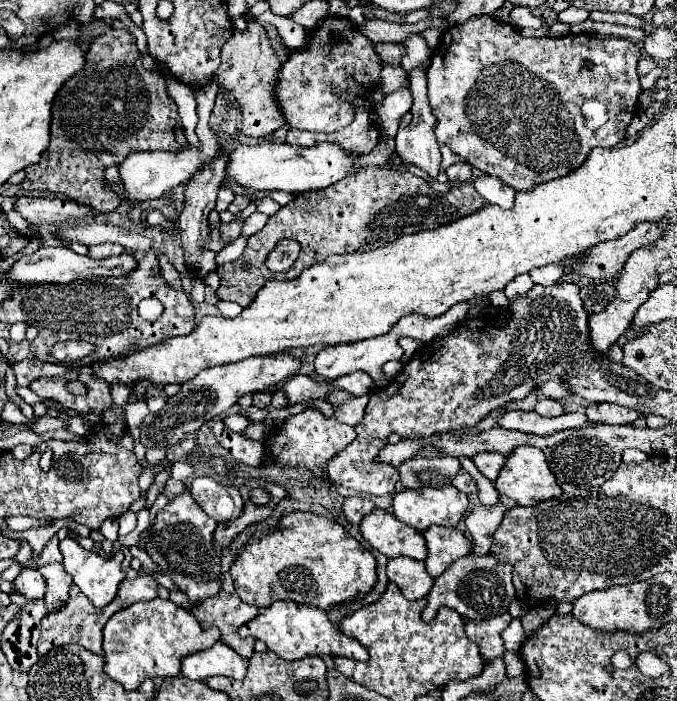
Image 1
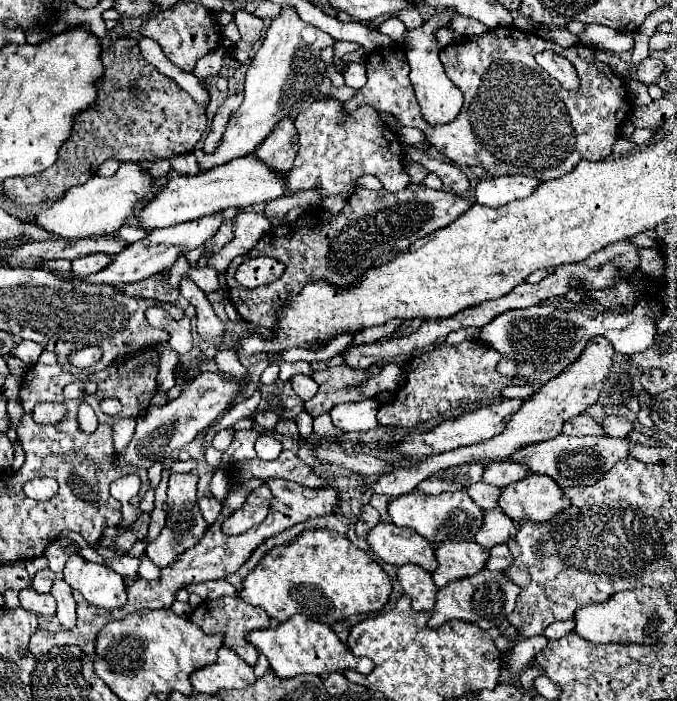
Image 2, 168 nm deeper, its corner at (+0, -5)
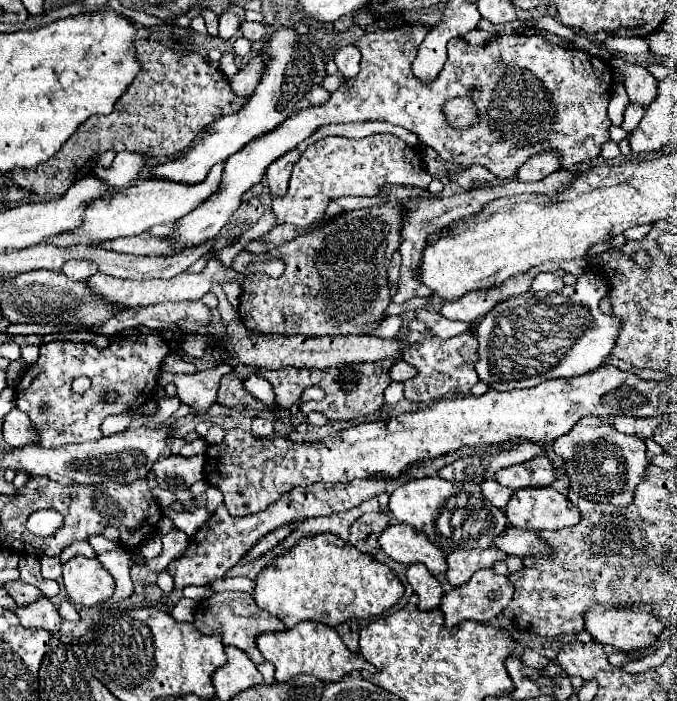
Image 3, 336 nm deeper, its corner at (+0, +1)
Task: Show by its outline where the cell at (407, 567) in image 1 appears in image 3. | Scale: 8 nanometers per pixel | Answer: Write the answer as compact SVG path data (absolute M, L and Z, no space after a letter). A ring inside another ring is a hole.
M410 564L406 570L406 580L418 594L418 608L420 610L434 610L440 604L442 586L440 582L428 572L424 564Z

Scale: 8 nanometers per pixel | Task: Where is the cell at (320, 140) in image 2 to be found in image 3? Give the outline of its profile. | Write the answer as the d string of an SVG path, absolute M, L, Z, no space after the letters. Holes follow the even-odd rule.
M372 134L360 140L326 136L302 152L300 160L294 164L288 194L284 194L284 198L272 198L272 210L280 224L286 222L298 228L308 228L324 218L326 206L332 198L376 196L386 184L428 188L430 182L432 176L424 170L420 152L412 150L394 134Z

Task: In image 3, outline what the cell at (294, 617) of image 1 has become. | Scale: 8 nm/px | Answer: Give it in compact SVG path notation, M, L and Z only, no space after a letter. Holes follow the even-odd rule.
M298 622L294 628L284 630L284 632L268 632L268 634L260 634L256 638L258 648L262 650L262 656L266 660L270 660L276 666L276 680L278 682L286 682L296 674L312 674L324 682L336 682L342 676L354 672L354 670L368 670L368 672L376 672L376 668L366 662L364 658L354 656L354 652L350 652L346 648L346 644L340 640L338 632L330 626L324 626L320 622Z

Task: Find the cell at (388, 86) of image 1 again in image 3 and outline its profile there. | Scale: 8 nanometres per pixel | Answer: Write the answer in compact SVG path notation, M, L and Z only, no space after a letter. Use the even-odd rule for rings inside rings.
M420 24L366 32L354 44L362 52L358 76L344 80L326 104L300 110L276 130L230 156L224 166L220 190L178 220L164 240L170 242L174 250L182 250L218 236L242 204L242 194L262 180L268 164L296 148L324 124L386 120L414 132L420 142L434 148L442 160L462 168L480 164L504 180L512 180L516 170L528 158L540 154L540 150L556 150L560 154L560 168L572 170L576 164L598 158L602 144L610 140L610 98L604 98L604 94L608 94L614 74L610 64L600 58L576 48L552 44L544 36L502 34L482 46L470 46L462 38L452 38L448 42L448 60L432 90L428 84L416 80L410 70L422 38L424 26ZM448 98L472 98L476 110L480 110L480 122L468 126L468 130L448 126L442 114Z

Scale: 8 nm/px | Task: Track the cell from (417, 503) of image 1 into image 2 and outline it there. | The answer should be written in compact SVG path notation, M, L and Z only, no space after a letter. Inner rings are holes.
M420 490L392 498L388 504L388 514L396 526L414 528L420 536L430 540L434 546L446 540L474 540L476 532L482 528L482 510L472 502L466 490L442 492L438 496L428 496Z

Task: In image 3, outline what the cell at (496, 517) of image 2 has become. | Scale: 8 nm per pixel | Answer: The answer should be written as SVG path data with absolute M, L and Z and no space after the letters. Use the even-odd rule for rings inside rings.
M508 526L508 530L504 534L500 534L500 538L494 540L494 546L504 550L506 554L514 554L520 558L550 554L550 548L538 540L536 532L516 530L514 526Z

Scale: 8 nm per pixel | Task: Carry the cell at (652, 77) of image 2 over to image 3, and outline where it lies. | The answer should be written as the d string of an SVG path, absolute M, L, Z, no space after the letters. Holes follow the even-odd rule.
M616 58L616 70L620 70L620 74L624 74L624 88L630 96L630 102L648 106L654 100L658 80L648 72L648 68L640 66L640 64L630 64L622 58Z

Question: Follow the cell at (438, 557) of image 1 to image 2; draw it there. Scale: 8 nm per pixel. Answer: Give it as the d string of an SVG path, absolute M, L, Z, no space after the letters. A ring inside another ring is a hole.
M444 542L436 550L438 568L432 574L434 584L438 588L444 588L452 580L474 576L486 566L488 556L488 548L480 546L478 542Z

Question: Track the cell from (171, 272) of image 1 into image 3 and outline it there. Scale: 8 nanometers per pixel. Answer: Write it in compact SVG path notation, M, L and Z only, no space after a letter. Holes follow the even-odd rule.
M210 258L208 266L200 272L200 274L188 274L182 272L170 280L122 280L122 278L114 278L108 276L104 272L96 272L92 278L88 278L86 282L92 286L92 290L96 294L102 294L108 302L118 304L122 308L136 308L136 306L148 306L148 304L160 304L160 302L182 302L182 300L200 300L212 284L222 284L228 280L236 280L242 282L242 276L238 272L234 272L232 268L224 268L218 258Z

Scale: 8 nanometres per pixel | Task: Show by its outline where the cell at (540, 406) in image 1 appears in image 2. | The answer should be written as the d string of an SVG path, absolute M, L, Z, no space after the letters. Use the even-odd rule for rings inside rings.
M580 414L580 416L574 416L572 420L568 420L568 424L564 424L564 434L570 434L570 436L606 436L604 428L588 414Z

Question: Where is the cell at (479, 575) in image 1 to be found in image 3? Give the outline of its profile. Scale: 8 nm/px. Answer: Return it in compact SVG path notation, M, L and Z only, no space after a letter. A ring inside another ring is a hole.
M492 568L478 570L464 586L456 586L450 592L446 592L440 600L440 612L444 614L444 624L446 626L456 626L464 620L474 620L474 622L488 622L496 618L508 604L514 594L514 586L508 580L508 576L496 574Z

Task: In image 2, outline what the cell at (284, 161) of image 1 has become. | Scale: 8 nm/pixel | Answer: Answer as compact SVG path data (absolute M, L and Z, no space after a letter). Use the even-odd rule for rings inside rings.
M244 156L244 158L232 160L230 164L212 168L196 176L170 178L168 184L160 188L158 194L142 210L136 212L136 220L138 220L138 226L146 230L158 230L158 228L190 222L202 216L218 214L228 208L244 210L258 202L270 202L270 200L282 198L286 184L288 184L286 178L274 176L274 172L270 172L270 168L264 168L260 160L256 160L254 156Z

